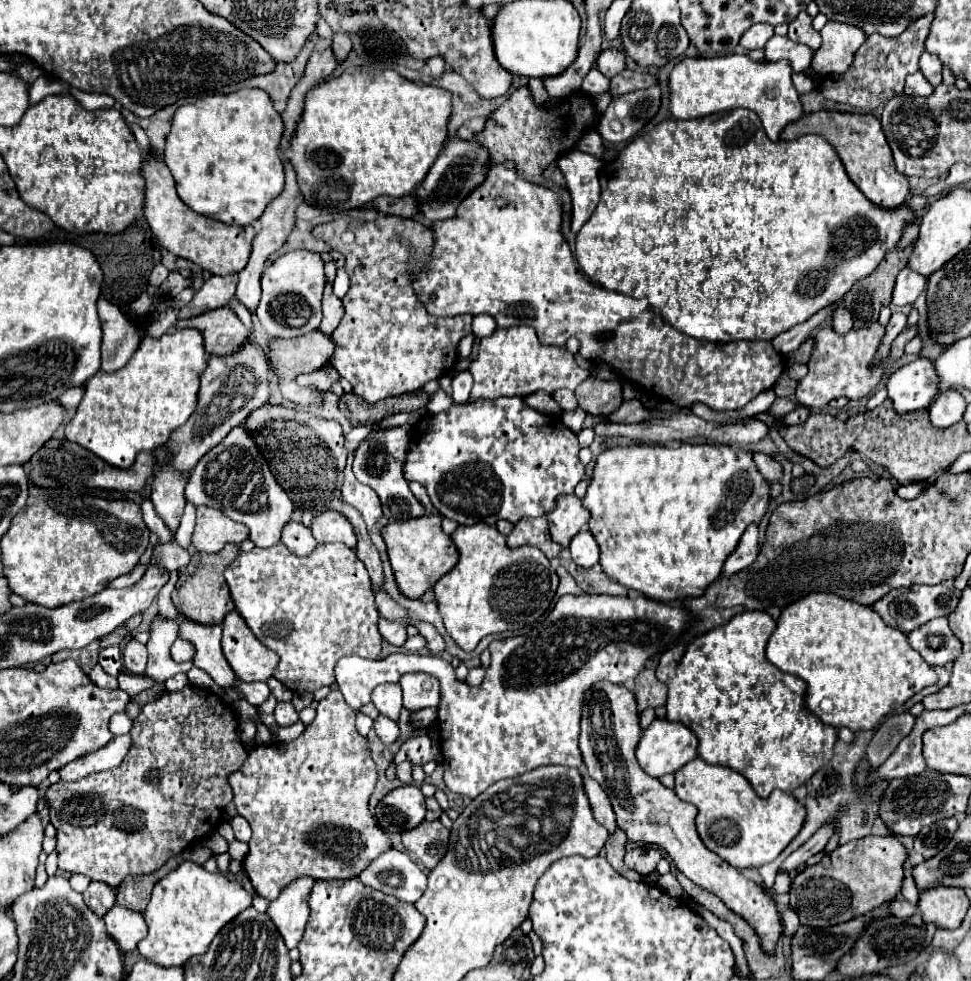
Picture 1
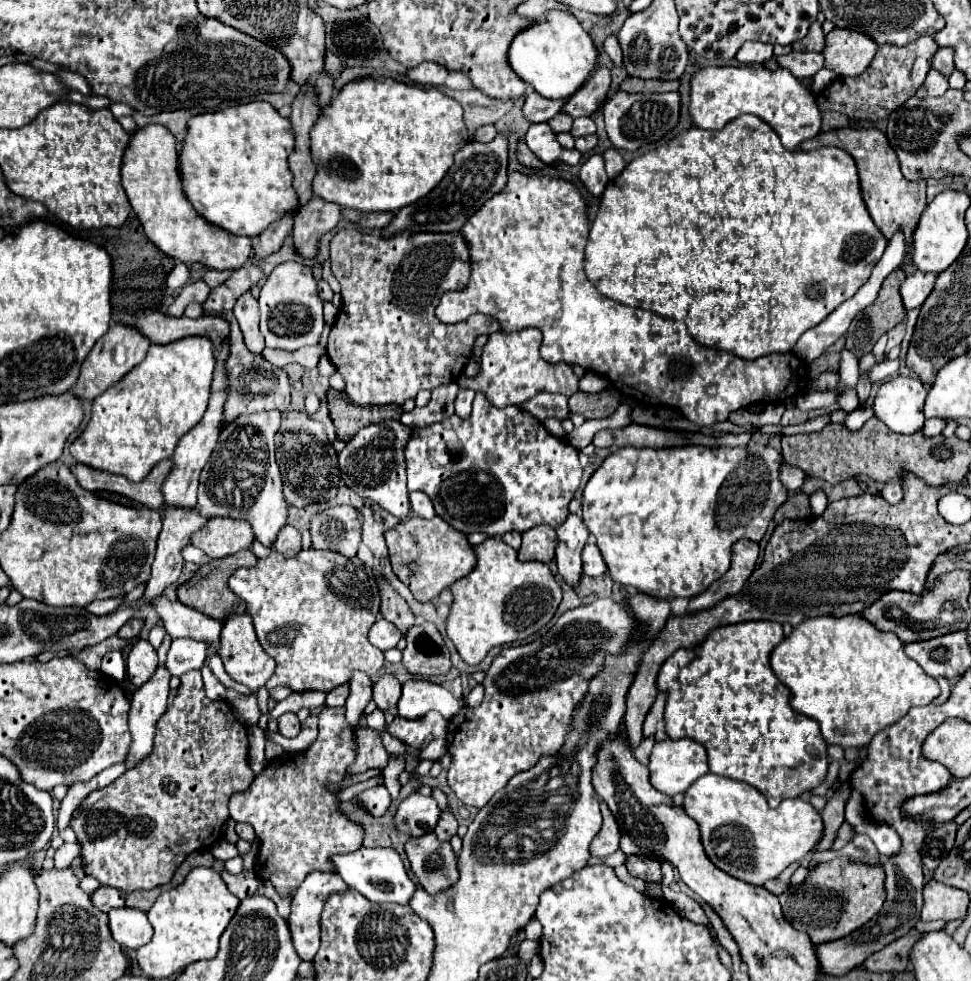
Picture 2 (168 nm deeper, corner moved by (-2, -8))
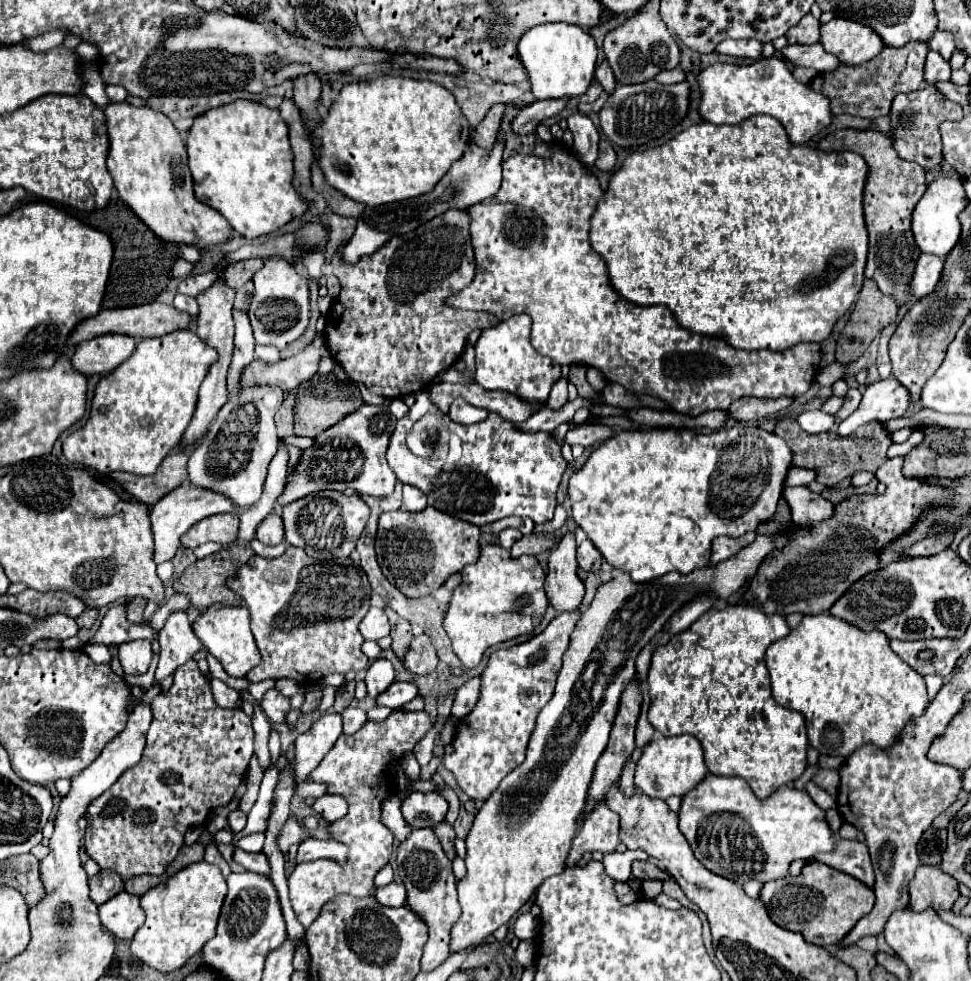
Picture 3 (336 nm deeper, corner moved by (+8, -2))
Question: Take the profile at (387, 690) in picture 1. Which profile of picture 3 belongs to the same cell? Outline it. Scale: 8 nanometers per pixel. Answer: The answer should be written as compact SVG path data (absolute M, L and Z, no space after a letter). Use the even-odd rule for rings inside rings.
M375 659L365 673L365 683L367 683L367 693L371 697L381 695L381 691L385 691L391 683L393 683L393 665L387 659Z

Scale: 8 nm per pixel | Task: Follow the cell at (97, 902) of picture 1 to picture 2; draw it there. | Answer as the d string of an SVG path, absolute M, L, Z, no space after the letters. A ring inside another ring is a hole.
M99 887L91 895L91 901L99 911L109 913L111 909L117 909L117 907L125 905L125 893L119 891L119 889L111 889L111 887Z

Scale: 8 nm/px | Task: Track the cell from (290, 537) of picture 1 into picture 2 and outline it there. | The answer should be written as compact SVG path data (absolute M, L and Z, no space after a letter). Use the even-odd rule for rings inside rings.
M285 525L275 539L275 549L283 553L285 557L299 555L301 553L301 533L295 527Z

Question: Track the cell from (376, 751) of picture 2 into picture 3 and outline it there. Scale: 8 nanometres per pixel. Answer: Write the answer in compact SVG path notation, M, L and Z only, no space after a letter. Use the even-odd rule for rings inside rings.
M393 711L381 723L367 721L357 733L341 735L329 755L325 755L323 761L311 771L311 779L315 783L325 783L327 793L341 795L349 803L347 815L329 823L329 837L345 843L349 847L349 855L345 865L333 863L331 859L317 859L299 863L291 873L291 905L305 929L319 917L323 905L329 903L329 899L337 895L367 897L373 893L373 879L377 875L377 869L389 863L393 847L393 833L381 823L383 801L389 795L397 793L391 765L397 763L405 753L413 751L413 747L425 737L431 727L433 721L425 711Z

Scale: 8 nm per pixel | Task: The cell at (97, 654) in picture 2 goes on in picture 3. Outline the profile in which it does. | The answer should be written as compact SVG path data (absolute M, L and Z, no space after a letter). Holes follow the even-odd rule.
M127 603L123 605L115 605L111 607L105 617L103 623L99 627L99 631L93 635L91 643L101 643L101 645L119 645L125 641L133 641L133 639L155 639L155 631L151 627L137 627L131 625L127 621Z

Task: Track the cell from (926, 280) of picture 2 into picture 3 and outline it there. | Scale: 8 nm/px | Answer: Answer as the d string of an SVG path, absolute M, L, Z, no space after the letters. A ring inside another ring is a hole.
M921 255L915 267L915 275L911 279L911 291L915 297L925 297L929 295L939 279L941 279L941 271L943 271L945 259L941 259L939 255Z

